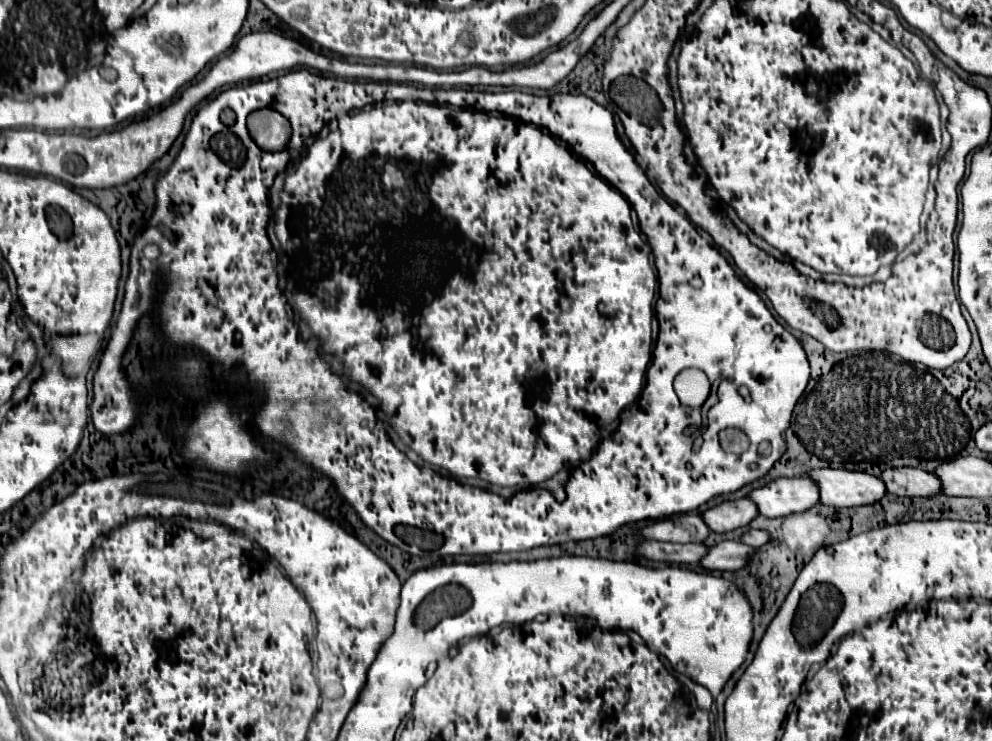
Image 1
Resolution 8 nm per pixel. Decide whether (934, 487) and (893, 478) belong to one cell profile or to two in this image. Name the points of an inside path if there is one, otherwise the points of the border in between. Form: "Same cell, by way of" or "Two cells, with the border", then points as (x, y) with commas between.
Same cell, by way of (913, 474)

